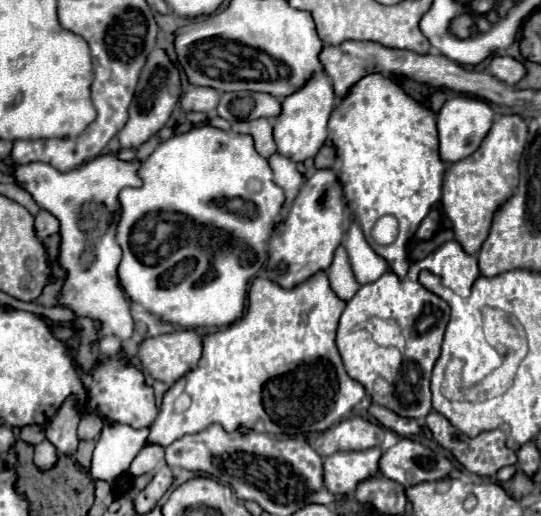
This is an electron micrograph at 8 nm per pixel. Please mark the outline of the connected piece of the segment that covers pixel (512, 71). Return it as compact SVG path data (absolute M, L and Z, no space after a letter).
M495 56L489 62L489 72L491 72L491 76L495 76L497 80L501 80L501 82L505 82L509 86L517 84L525 76L523 64L519 64L511 56Z

